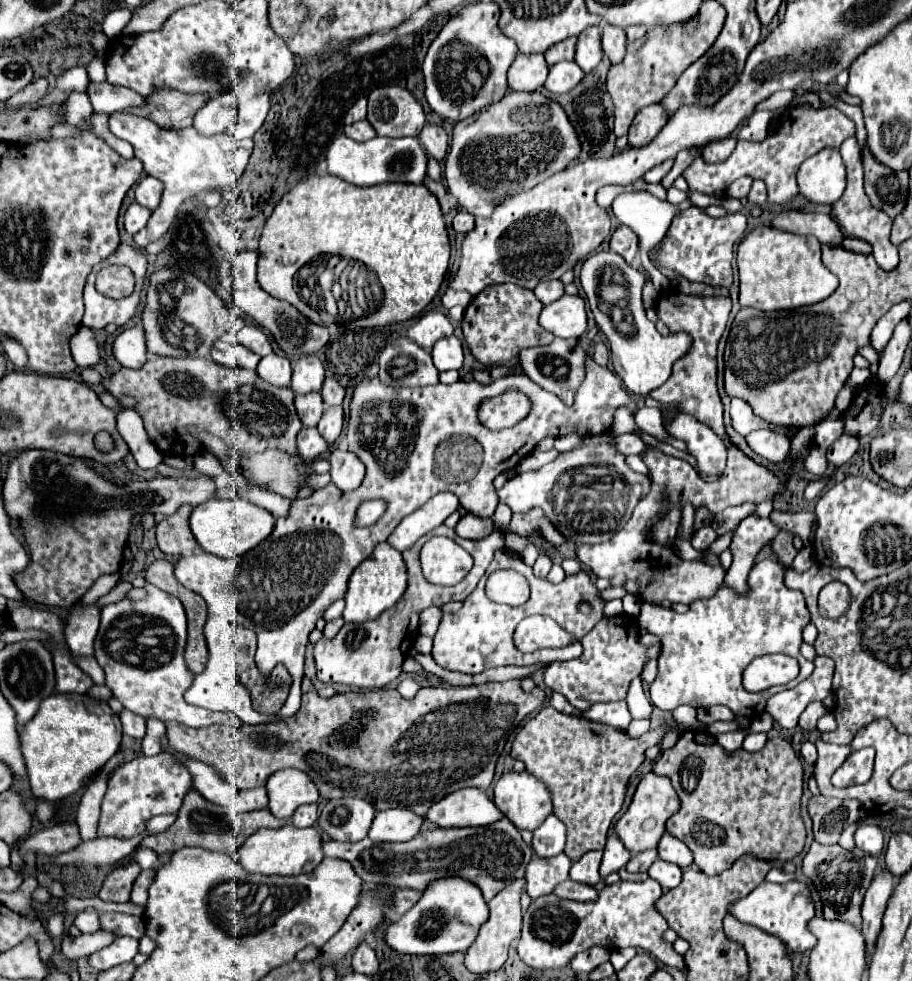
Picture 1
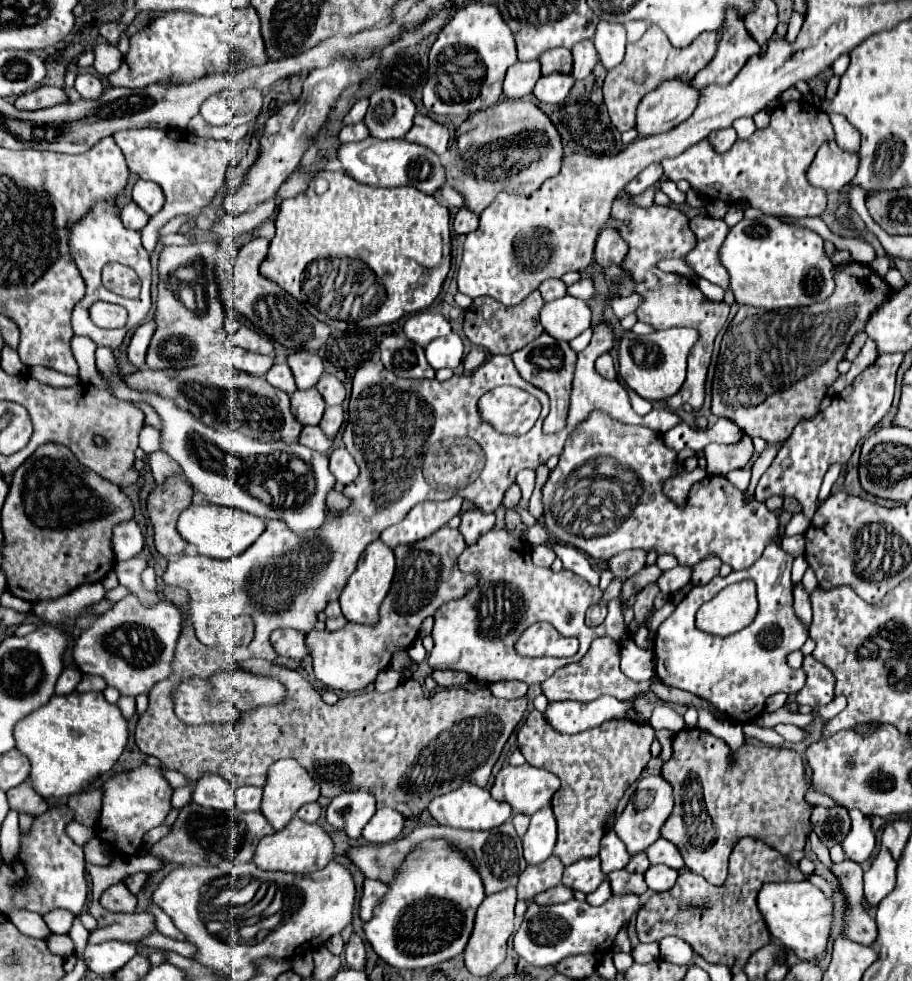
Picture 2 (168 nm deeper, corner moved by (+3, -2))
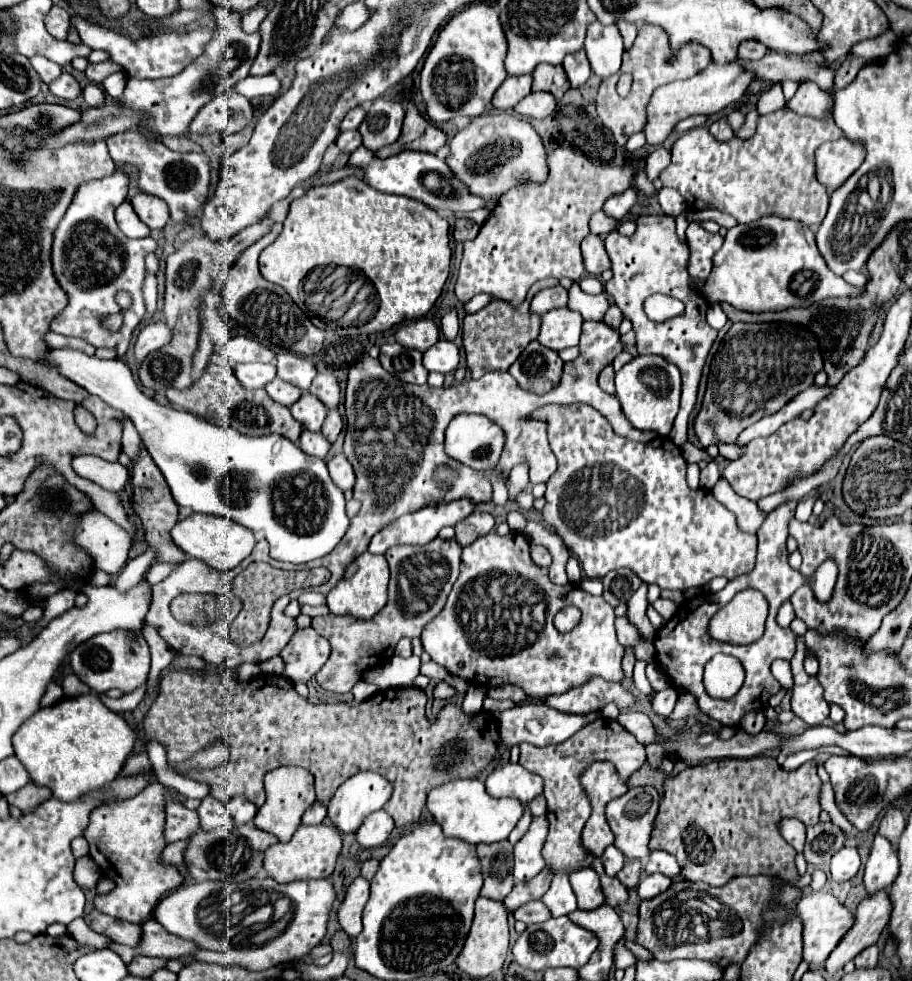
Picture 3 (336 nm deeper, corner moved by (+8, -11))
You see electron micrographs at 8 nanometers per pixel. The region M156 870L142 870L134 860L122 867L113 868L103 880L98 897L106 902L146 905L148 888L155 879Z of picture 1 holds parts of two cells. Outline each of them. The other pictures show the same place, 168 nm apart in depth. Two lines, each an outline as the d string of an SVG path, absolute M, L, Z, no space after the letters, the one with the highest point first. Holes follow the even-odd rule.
M134 860L131 863L123 864L122 867L113 868L103 880L98 897L106 902L130 902L133 882L141 870Z
M157 869L141 870L133 882L130 902L137 906L146 905L148 901L148 888L155 879Z

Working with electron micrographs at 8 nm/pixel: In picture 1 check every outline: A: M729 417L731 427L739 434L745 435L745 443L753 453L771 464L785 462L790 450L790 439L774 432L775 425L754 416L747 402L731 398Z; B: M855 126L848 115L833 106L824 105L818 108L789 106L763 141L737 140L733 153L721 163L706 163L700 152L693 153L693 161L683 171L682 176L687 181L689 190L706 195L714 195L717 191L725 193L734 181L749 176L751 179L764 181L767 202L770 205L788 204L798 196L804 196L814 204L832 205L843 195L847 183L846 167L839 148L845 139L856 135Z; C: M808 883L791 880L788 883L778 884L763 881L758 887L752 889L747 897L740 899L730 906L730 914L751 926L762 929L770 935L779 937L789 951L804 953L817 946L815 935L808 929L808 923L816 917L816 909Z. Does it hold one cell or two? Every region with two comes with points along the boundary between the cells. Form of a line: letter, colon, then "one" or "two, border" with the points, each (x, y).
A: two, border (773, 430), (769, 427), (753, 429), (746, 436)
B: two, border (838, 148), (823, 148), (809, 156), (798, 167), (795, 178), (800, 195)
C: one

